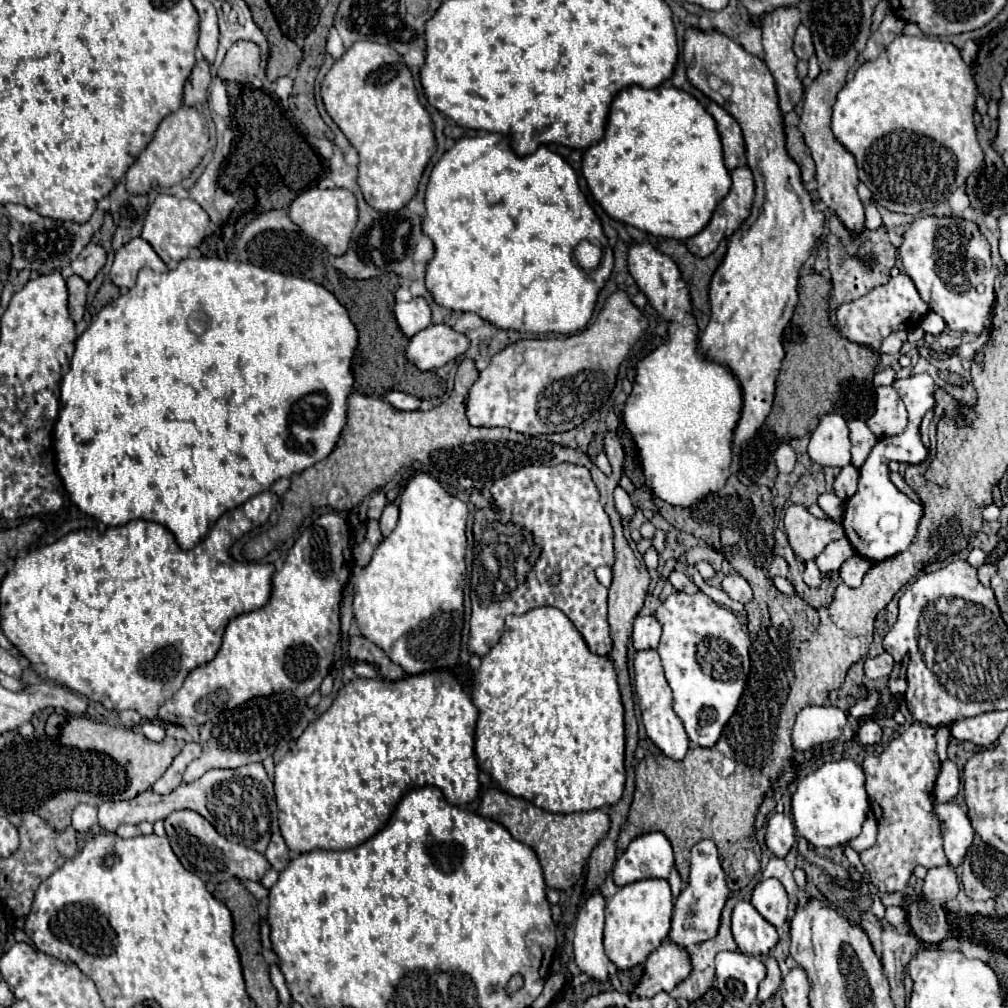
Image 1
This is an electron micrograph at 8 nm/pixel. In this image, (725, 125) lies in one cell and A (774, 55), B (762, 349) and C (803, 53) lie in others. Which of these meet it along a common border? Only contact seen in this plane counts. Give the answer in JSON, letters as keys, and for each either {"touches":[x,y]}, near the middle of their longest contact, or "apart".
{"A":"apart","B":{"touches":[739,128]},"C":"apart"}

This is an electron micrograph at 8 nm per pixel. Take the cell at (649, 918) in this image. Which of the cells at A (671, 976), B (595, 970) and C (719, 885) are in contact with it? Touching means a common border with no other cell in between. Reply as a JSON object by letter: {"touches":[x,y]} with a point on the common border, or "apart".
{"A":{"touches":[652,952]},"B":{"touches":[603,931]},"C":{"touches":[670,919]}}

